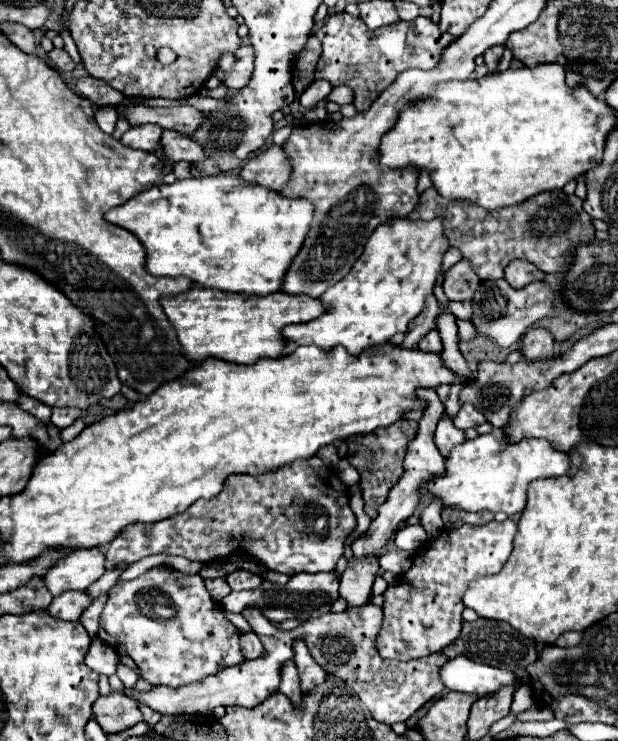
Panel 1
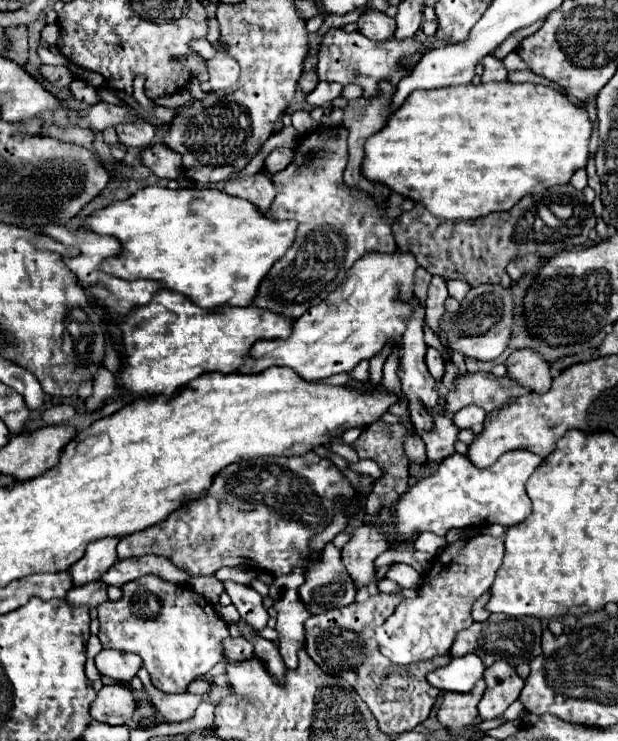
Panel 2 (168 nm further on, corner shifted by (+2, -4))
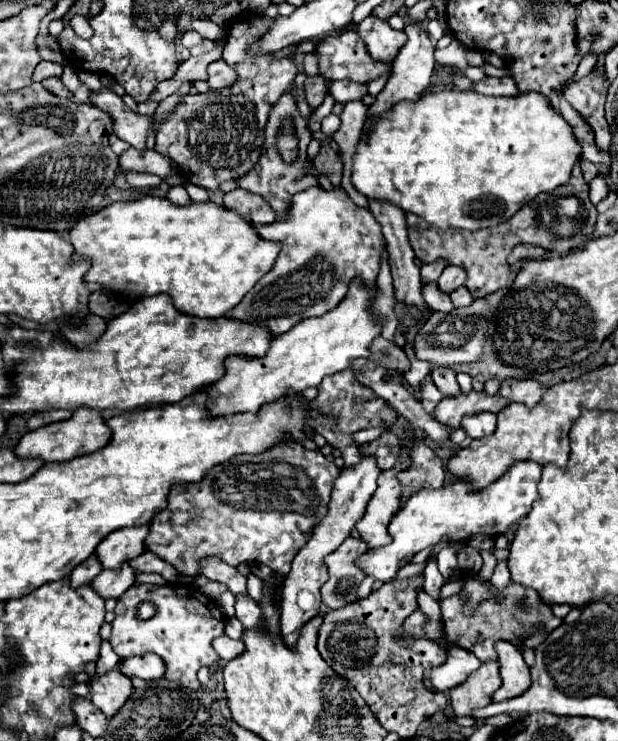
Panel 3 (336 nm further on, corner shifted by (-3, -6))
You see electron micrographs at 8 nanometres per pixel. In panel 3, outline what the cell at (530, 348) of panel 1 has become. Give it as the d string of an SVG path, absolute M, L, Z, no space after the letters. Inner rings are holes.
M506 378L500 386L500 396L508 398L510 402L522 402L526 406L536 406L542 400L546 386L542 386L534 378Z

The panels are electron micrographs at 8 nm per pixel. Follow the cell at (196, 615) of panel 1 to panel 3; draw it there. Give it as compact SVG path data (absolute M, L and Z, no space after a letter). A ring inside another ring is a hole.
M140 584L140 586L132 586L130 590L126 590L120 598L118 604L114 608L114 622L112 622L112 638L110 638L110 646L112 650L120 656L127 658L139 656L147 652L158 654L160 658L164 658L166 664L166 678L176 682L178 686L184 686L192 692L198 692L202 686L196 678L196 672L204 666L214 668L220 660L220 656L216 654L216 650L212 648L212 640L218 636L224 636L224 614L218 606L216 600L200 594L192 584L164 584L164 586L156 586L156 584ZM150 602L154 606L154 616L148 620L142 620L138 616L138 608L140 604Z

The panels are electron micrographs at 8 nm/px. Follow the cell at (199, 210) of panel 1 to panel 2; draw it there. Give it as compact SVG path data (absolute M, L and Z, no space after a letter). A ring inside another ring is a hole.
M147 186L137 190L131 198L113 202L101 210L91 212L85 218L83 226L97 234L113 236L121 242L121 252L111 256L99 268L111 276L123 280L157 280L169 290L179 292L193 300L199 308L217 308L217 306L247 306L255 294L255 284L267 274L267 268L287 248L295 238L295 222L273 222L267 220L251 202L231 198L225 192L215 188L165 188L165 186Z

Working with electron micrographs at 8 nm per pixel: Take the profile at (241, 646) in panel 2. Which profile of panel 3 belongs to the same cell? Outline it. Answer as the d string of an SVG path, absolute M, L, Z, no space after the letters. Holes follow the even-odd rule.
M228 636L216 638L216 640L212 642L212 646L216 648L216 652L220 654L220 658L222 658L224 662L228 662L228 660L240 656L240 652L244 652L244 642L242 642L242 640L232 640L232 638L228 638Z

